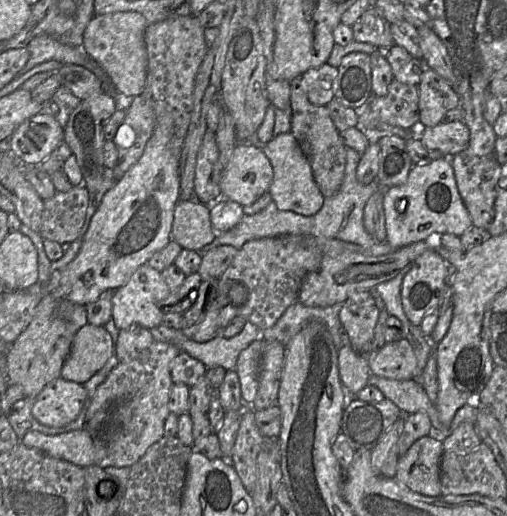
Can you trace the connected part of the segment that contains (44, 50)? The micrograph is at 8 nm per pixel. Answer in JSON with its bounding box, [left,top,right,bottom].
[16,34,106,80]

